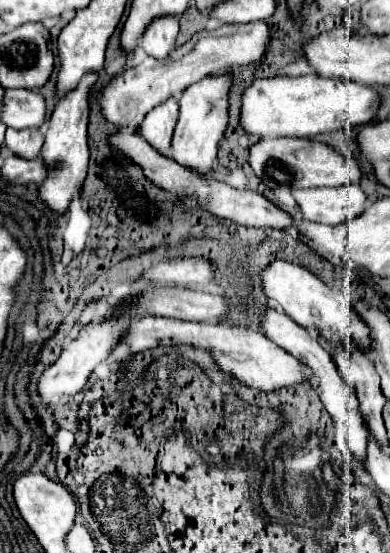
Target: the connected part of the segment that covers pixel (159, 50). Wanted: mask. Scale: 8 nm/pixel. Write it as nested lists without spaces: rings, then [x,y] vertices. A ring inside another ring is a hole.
[[[161,16],[155,18],[147,28],[141,38],[141,48],[155,58],[165,58],[177,38],[179,32],[179,18],[177,16]]]

